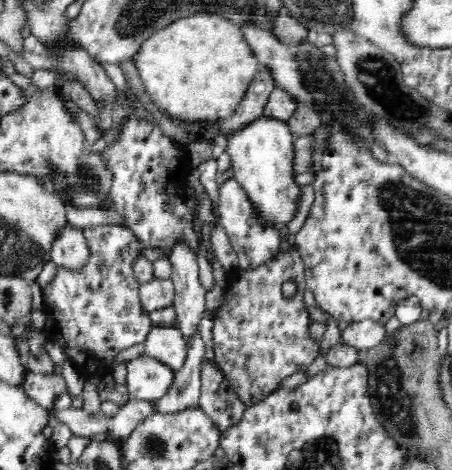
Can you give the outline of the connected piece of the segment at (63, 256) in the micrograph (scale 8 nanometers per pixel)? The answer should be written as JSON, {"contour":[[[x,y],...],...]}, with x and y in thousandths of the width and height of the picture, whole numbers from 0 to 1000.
{"contour":[[[146,477],[122,506],[126,511],[115,517],[115,536],[111,536],[115,555],[142,560],[146,568],[159,572],[175,572],[192,555],[197,532],[181,487]]]}

